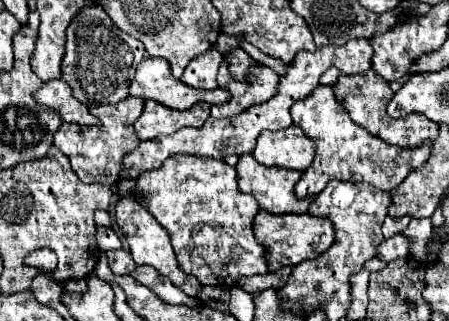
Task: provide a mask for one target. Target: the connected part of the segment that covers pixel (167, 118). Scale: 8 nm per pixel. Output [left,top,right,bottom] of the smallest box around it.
[135,101,209,141]

